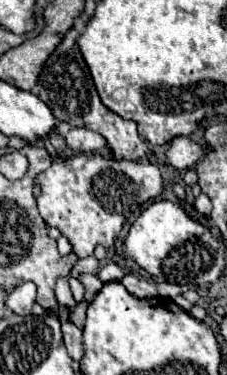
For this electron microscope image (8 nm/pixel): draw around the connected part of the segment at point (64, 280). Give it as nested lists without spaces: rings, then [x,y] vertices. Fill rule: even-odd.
[[[69,276],[62,277],[57,281],[55,287],[55,296],[59,304],[68,308],[73,308],[77,305],[77,302],[72,296],[72,292],[68,284],[68,277]]]

